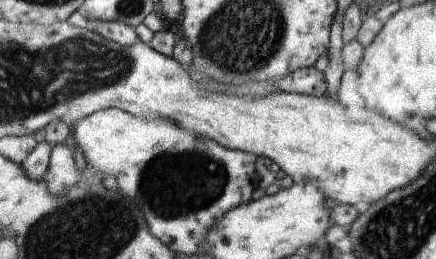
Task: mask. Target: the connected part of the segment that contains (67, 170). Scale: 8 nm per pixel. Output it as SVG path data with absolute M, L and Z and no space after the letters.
M57 144L51 150L49 169L41 179L51 193L59 195L71 186L81 183L81 172L75 161L74 150L65 144Z

